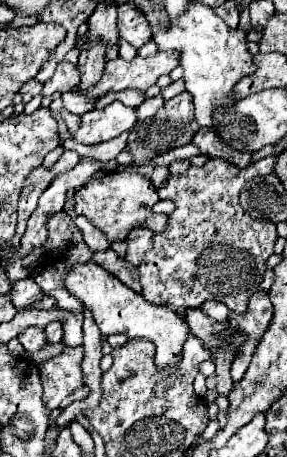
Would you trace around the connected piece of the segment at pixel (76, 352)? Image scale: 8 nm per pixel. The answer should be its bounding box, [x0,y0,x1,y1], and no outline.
[40,346,83,410]

